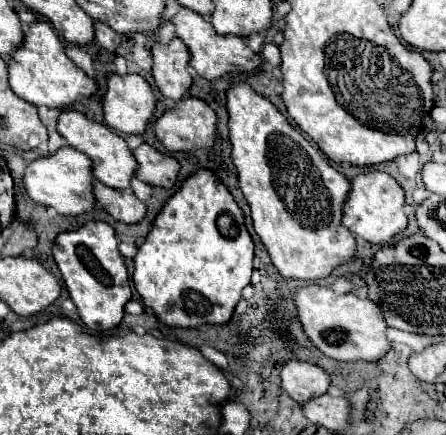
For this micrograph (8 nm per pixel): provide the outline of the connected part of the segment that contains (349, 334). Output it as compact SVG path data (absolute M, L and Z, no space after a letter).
M310 285L310 305L296 305L296 311L306 337L326 357L338 361L376 361L390 349L382 311L370 299L360 299L352 293L336 295L330 287Z

